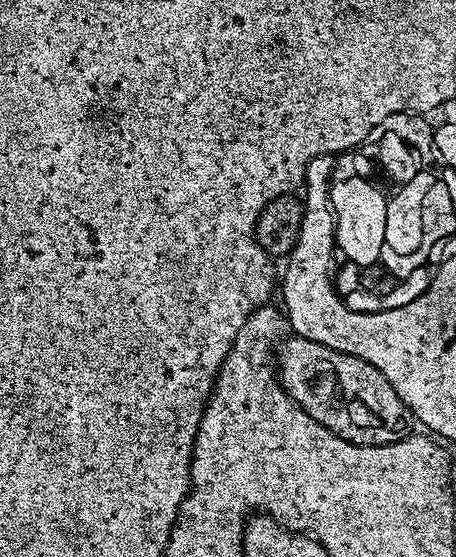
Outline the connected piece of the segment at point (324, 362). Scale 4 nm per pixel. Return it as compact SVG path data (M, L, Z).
M290 335L276 346L275 372L289 400L307 411L307 415L311 415L315 423L327 427L327 431L331 431L339 439L353 445L390 445L405 440L414 432L414 415L403 403L403 399L395 395L395 387L391 387L391 383L383 379L381 372L363 359L340 353L331 347L323 347L323 343L315 343L311 339Z

